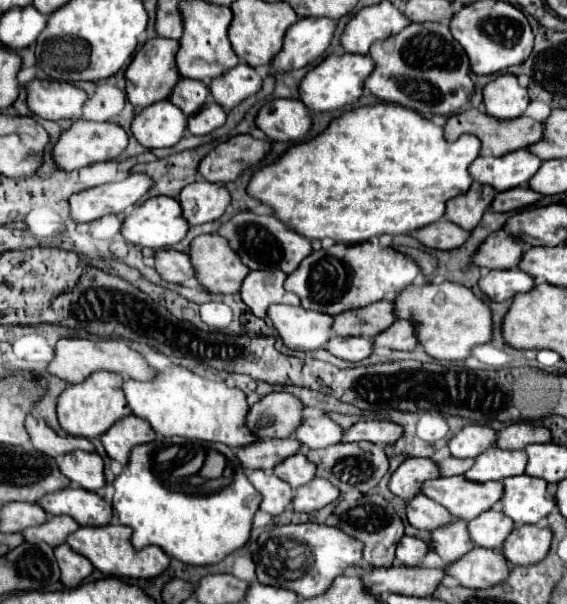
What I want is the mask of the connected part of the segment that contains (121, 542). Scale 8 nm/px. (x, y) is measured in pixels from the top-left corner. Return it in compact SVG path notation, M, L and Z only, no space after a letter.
M108 523L102 527L78 527L74 533L70 533L66 537L66 545L70 545L76 553L84 555L86 559L90 559L90 563L102 571L104 575L112 575L112 577L134 577L134 579L150 579L160 575L168 563L170 557L158 549L156 545L148 545L140 551L136 551L130 543L130 529L124 525L116 525L116 523Z

